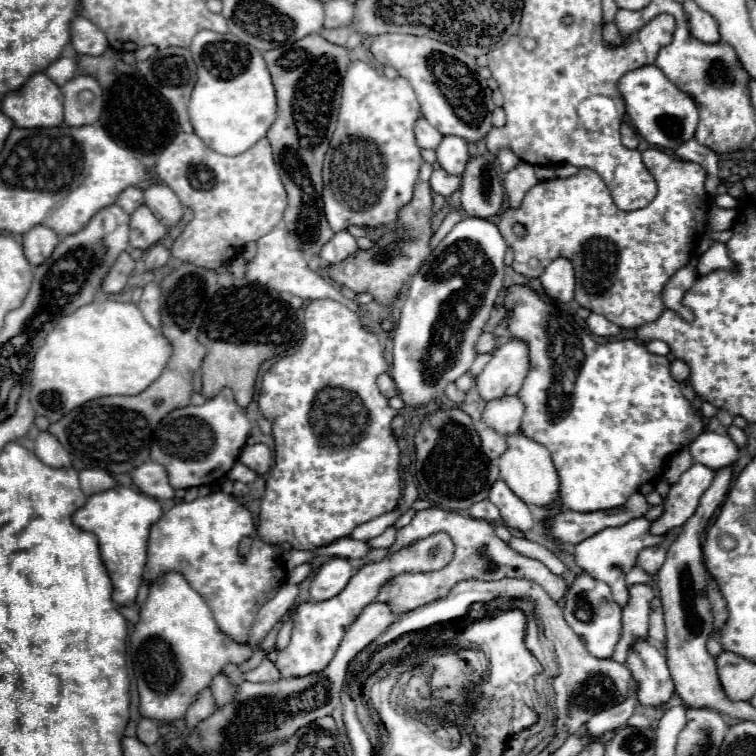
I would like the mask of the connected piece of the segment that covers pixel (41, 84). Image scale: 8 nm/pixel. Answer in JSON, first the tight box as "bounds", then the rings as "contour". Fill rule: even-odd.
{"bounds":[2,72,64,128],"contour":[[[44,72],[30,76],[26,86],[2,100],[2,112],[18,128],[54,128],[64,120],[60,86]]]}

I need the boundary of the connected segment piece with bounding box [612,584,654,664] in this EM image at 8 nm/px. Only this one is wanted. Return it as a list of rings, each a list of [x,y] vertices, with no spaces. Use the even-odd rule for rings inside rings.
[[[648,584],[630,586],[630,604],[622,610],[622,638],[616,644],[612,660],[624,664],[634,642],[648,638],[648,614],[652,598],[654,590]]]

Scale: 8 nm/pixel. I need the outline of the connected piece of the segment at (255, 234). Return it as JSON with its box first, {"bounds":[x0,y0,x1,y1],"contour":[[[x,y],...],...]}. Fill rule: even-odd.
{"bounds":[154,132,286,268],"contour":[[[180,132],[174,138],[174,142],[158,156],[154,172],[164,184],[172,188],[172,192],[178,196],[182,206],[194,212],[194,218],[186,224],[184,232],[174,240],[170,252],[178,260],[192,262],[202,268],[226,266],[244,248],[246,242],[258,240],[264,234],[268,234],[274,226],[278,226],[286,208],[286,192],[278,176],[278,168],[268,138],[262,138],[258,144],[254,144],[250,150],[238,156],[224,156],[214,152],[210,146],[206,146],[196,134]]]}

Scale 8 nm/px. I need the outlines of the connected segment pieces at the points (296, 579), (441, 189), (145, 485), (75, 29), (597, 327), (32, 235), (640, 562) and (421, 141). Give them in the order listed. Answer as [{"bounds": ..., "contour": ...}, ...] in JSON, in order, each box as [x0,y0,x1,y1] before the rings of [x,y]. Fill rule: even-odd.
[{"bounds":[286,564,312,584],"contour":[[[302,564],[302,566],[292,568],[292,570],[288,572],[286,580],[288,580],[290,584],[302,584],[302,582],[304,582],[304,580],[310,576],[310,572],[312,572],[312,568],[310,568],[308,564]]]},{"bounds":[430,168,462,196],"contour":[[[442,168],[434,170],[434,174],[432,174],[432,178],[430,178],[432,190],[434,190],[436,194],[442,194],[442,196],[452,196],[452,194],[460,188],[460,182],[462,182],[460,176],[452,176],[452,174],[448,174],[446,170],[442,170]]]},{"bounds":[132,460,174,498],"contour":[[[152,460],[144,462],[132,472],[134,484],[140,488],[140,492],[152,496],[152,498],[174,498],[174,488],[168,484],[166,470],[160,464],[154,464]]]},{"bounds":[72,16,108,56],"contour":[[[78,16],[72,22],[72,46],[82,56],[102,56],[108,50],[108,40],[90,20]]]},{"bounds":[588,314,620,338],"contour":[[[590,314],[588,316],[588,328],[590,328],[590,332],[594,334],[594,336],[602,336],[602,338],[612,338],[612,336],[616,336],[618,332],[620,332],[620,328],[614,324],[614,322],[610,322],[606,316],[602,316],[602,314]]]},{"bounds":[24,226,60,266],"contour":[[[46,226],[32,228],[30,232],[24,234],[24,254],[26,254],[26,260],[32,266],[44,264],[52,256],[58,240],[60,238],[56,236],[56,232],[46,228]]]},{"bounds":[636,546,666,576],"contour":[[[652,546],[652,548],[644,548],[644,550],[638,554],[636,566],[642,568],[646,574],[656,576],[658,570],[662,568],[664,560],[666,560],[666,548],[662,548],[662,546]]]},{"bounds":[416,118,444,148],"contour":[[[424,118],[418,120],[418,124],[416,124],[416,142],[418,142],[420,148],[438,148],[442,138],[444,136],[432,124],[428,124]]]}]

